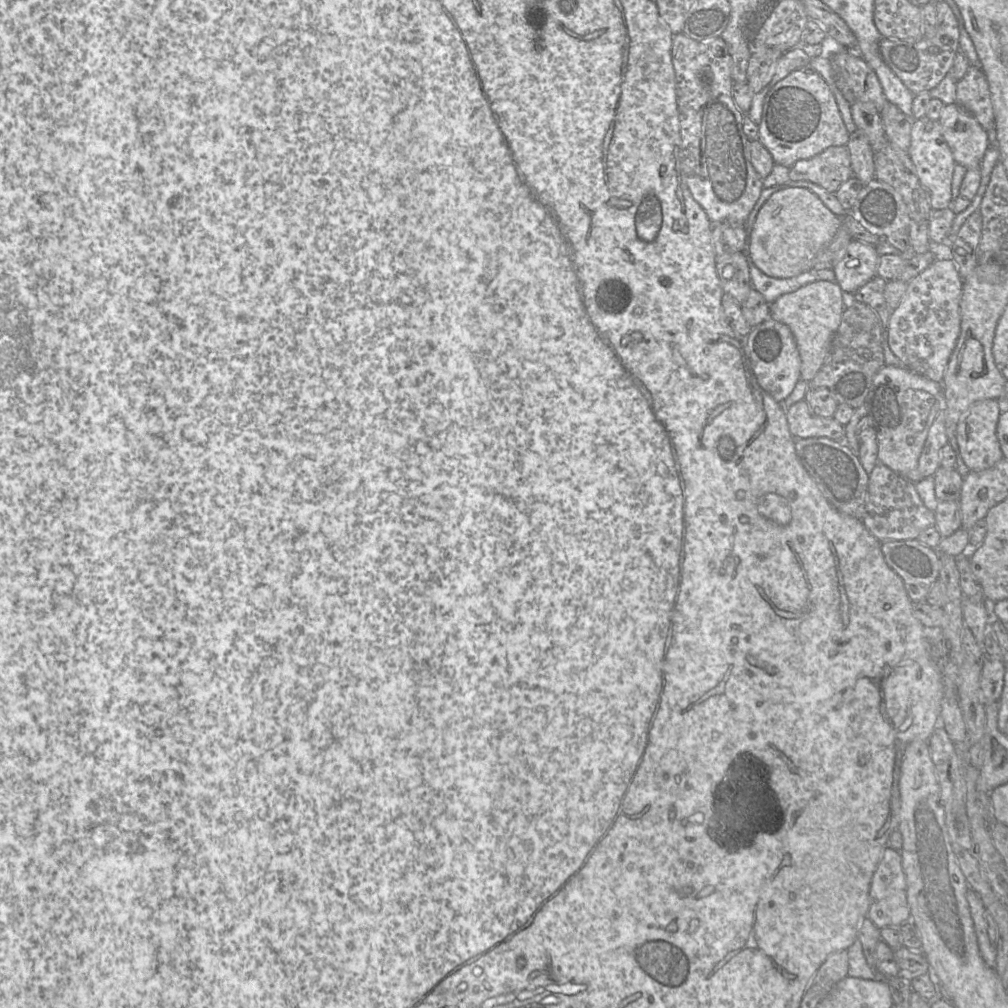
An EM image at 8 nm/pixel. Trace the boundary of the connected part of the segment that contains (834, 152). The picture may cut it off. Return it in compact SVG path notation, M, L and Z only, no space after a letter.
M846 145L829 147L812 158L795 162L789 169L791 181L813 182L832 193L853 177Z

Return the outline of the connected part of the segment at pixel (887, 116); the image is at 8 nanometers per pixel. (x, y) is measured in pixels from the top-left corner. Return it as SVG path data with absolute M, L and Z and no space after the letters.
M887 100L881 111L881 116L887 142L894 148L908 152L915 118L907 116L896 105Z

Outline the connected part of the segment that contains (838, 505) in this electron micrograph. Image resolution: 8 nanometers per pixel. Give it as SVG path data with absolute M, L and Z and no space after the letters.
M794 437L797 457L836 511L858 519L865 513L869 473L850 447L825 437Z

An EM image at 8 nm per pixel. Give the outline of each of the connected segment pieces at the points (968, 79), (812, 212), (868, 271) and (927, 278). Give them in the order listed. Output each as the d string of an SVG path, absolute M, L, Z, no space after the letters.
M971 66L956 83L956 103L969 111L988 132L989 141L996 145L996 131L991 93L985 73Z
M787 187L773 193L759 209L748 232L746 252L763 273L774 278L792 278L809 271L819 252L842 227L842 218L828 209L813 192Z
M852 240L844 258L832 269L835 282L845 293L855 293L877 276L880 254L871 245Z
M936 260L907 282L901 302L892 310L888 321L888 345L895 356L905 367L941 384L961 330L962 290L963 279L955 262Z

